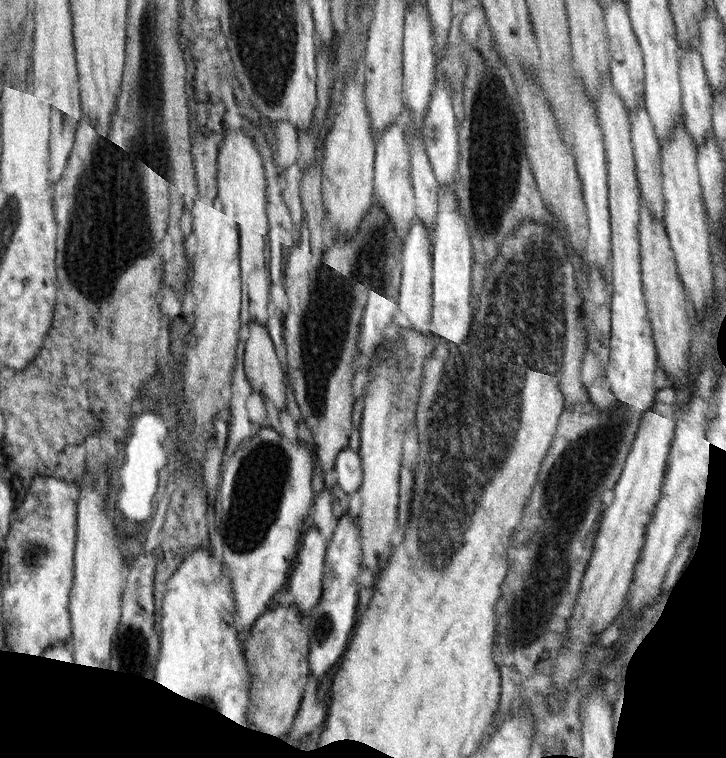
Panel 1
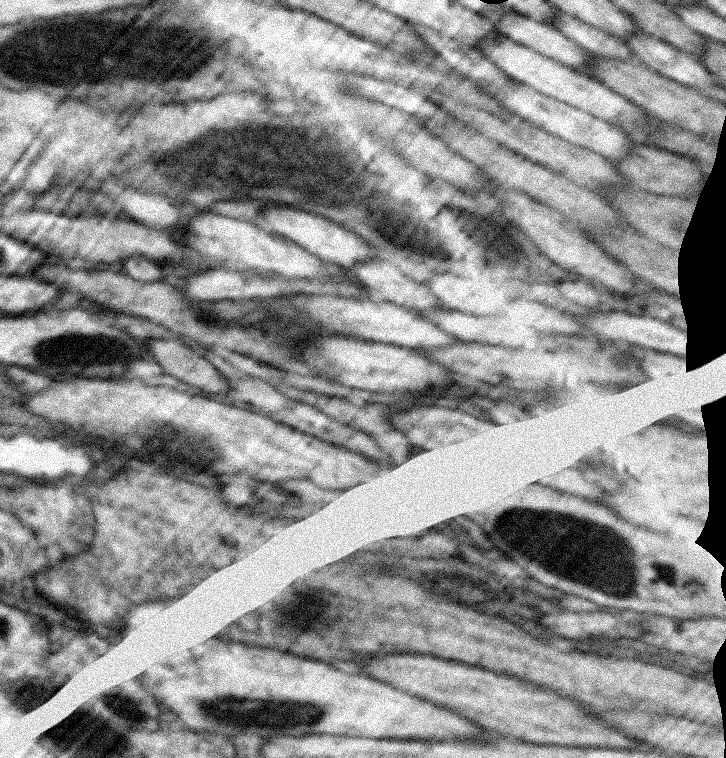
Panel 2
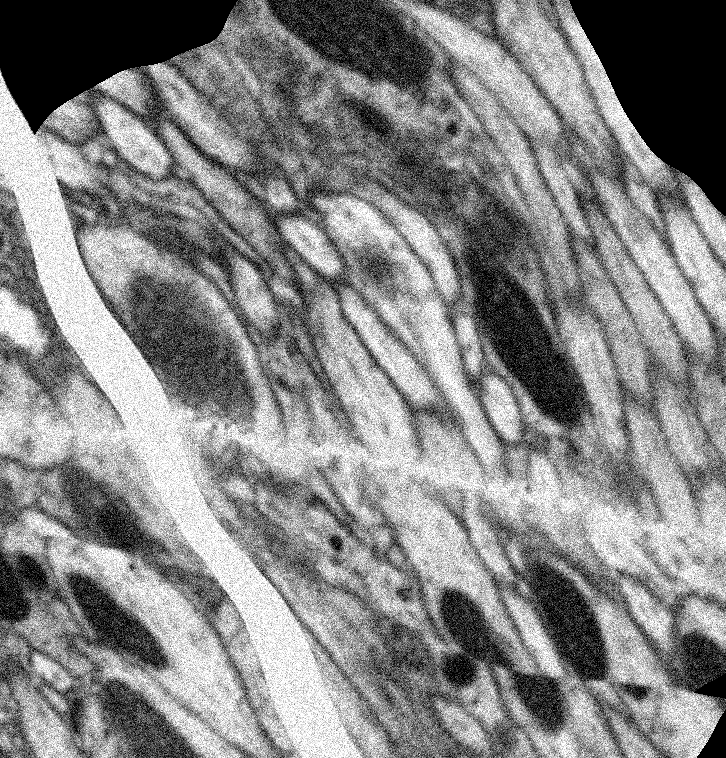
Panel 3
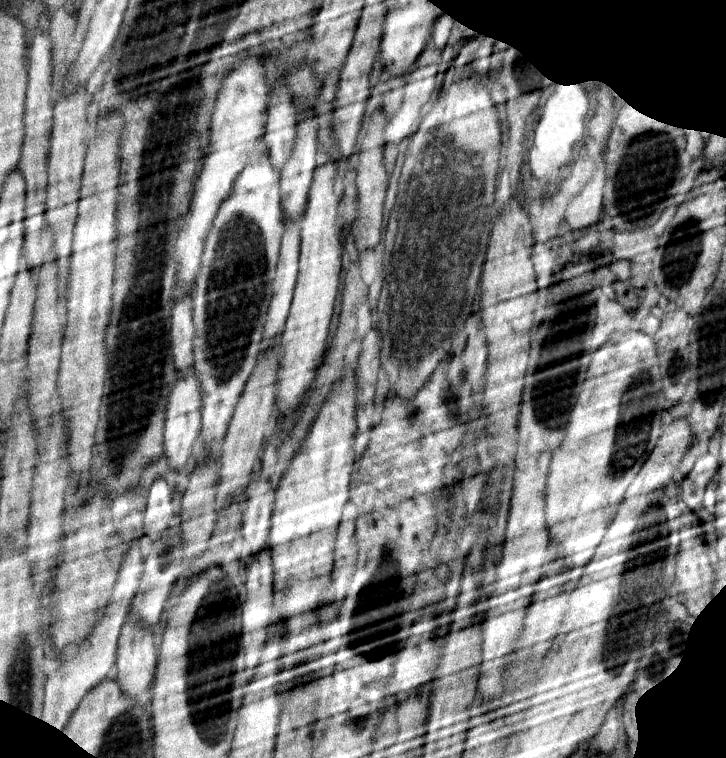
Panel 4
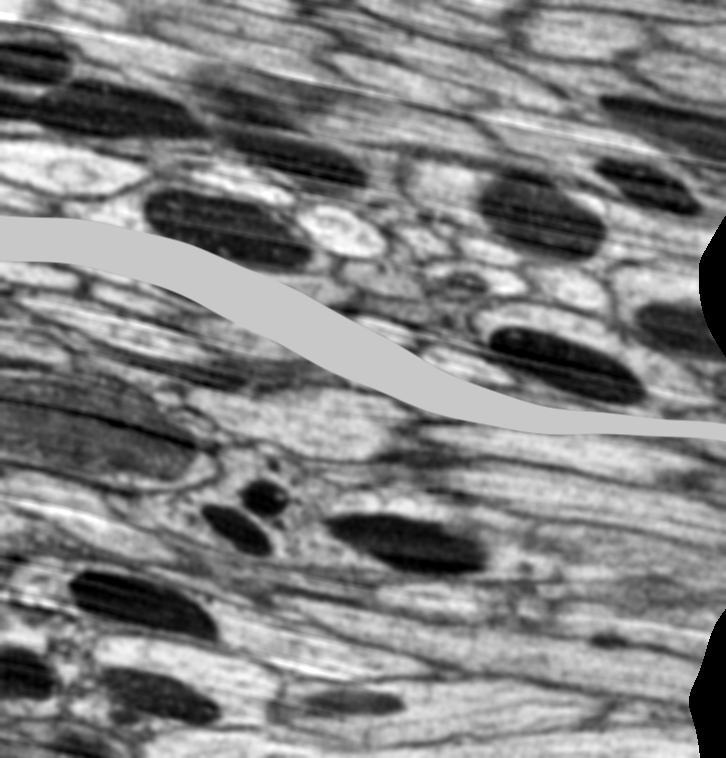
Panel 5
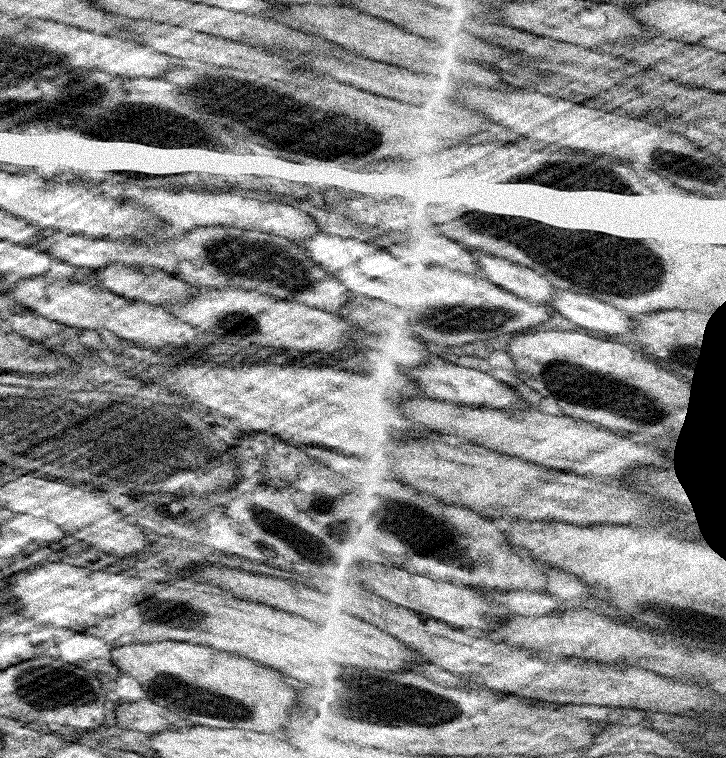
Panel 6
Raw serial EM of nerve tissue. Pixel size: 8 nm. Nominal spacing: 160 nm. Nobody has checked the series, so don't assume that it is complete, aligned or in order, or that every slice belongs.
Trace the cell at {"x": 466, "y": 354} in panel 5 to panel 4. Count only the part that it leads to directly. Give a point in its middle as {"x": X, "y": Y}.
{"x": 257, "y": 616}

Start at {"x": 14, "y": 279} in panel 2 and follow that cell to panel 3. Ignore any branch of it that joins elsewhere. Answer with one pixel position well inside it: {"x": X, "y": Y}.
{"x": 134, "y": 142}

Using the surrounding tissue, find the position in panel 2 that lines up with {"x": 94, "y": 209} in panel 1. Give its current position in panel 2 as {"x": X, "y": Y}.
{"x": 345, "y": 627}

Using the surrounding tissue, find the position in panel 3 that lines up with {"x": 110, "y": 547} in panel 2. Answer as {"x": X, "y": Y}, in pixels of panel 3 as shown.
{"x": 70, "y": 459}

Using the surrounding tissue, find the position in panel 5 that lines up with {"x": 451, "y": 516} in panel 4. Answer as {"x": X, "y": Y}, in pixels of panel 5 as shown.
{"x": 341, "y": 574}

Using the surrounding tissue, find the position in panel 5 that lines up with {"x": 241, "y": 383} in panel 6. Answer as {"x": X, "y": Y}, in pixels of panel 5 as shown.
{"x": 180, "y": 380}

